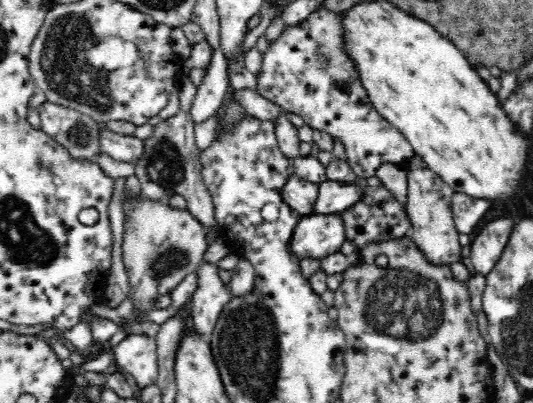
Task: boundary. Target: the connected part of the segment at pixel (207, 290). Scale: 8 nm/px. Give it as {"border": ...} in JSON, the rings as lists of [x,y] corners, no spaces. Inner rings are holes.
{"border":[[[202,262],[197,268],[198,287],[189,300],[189,325],[196,333],[209,339],[223,308],[231,302],[230,289],[219,279],[219,267]]]}

